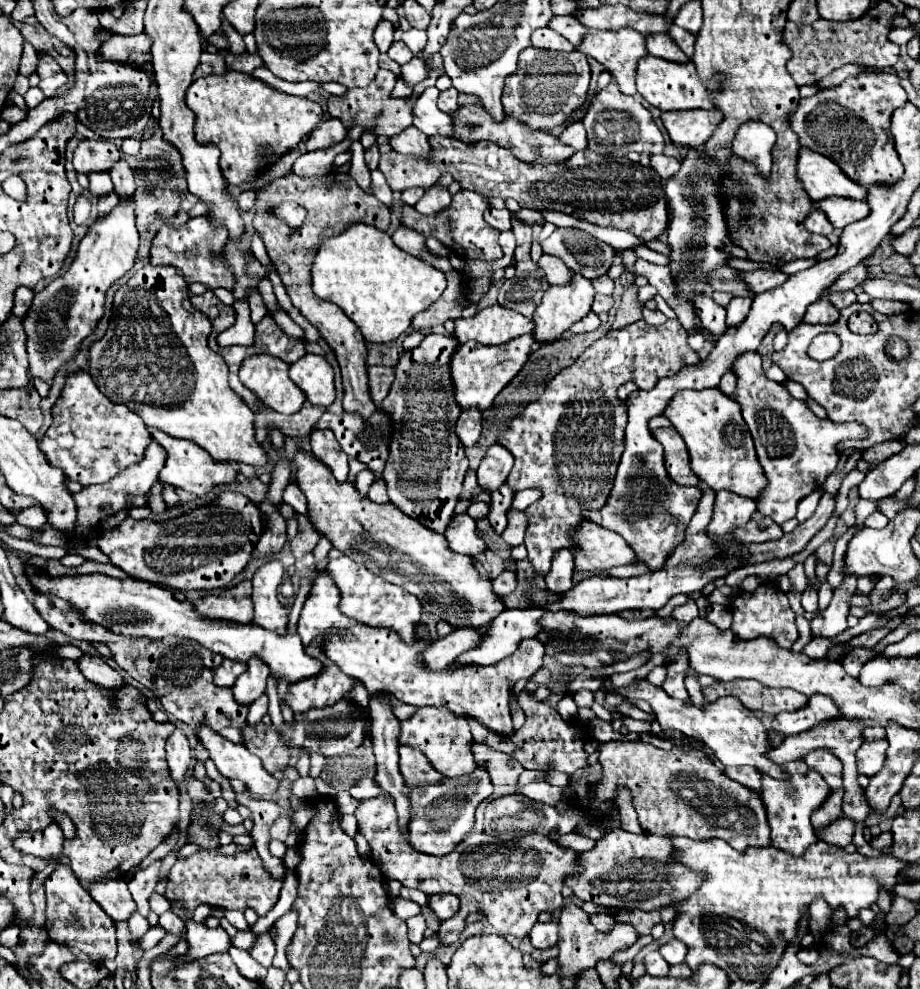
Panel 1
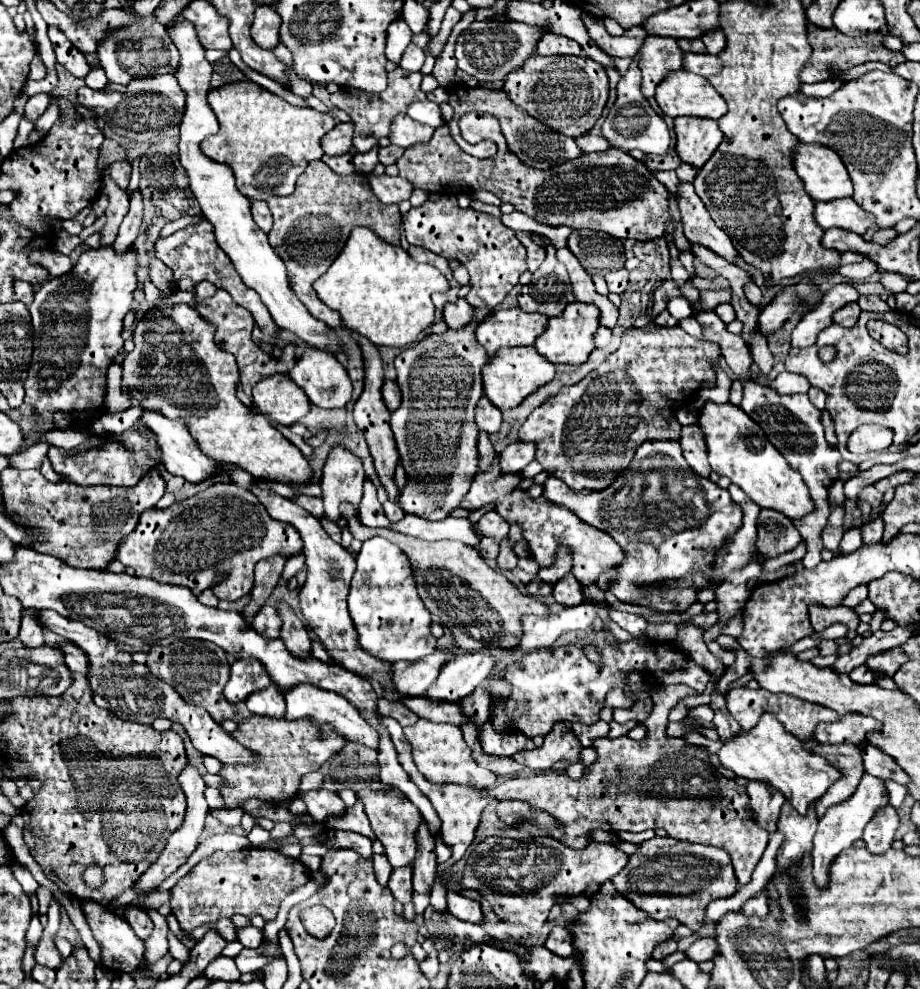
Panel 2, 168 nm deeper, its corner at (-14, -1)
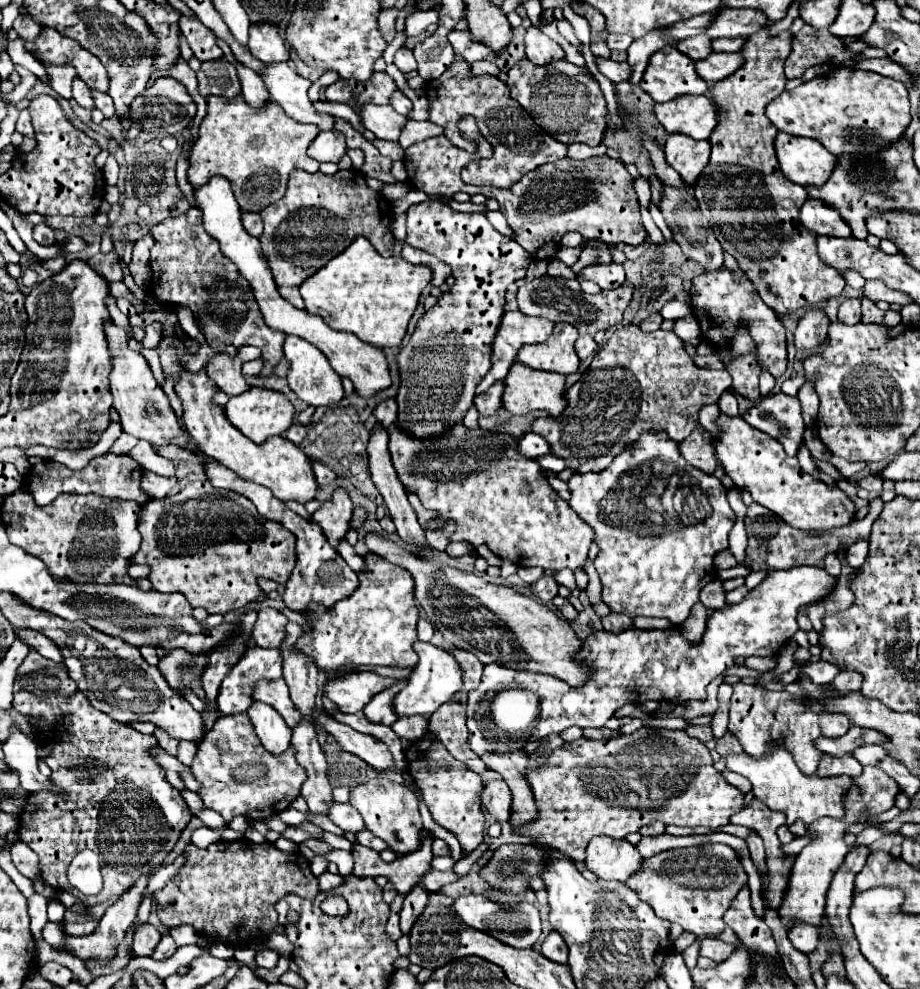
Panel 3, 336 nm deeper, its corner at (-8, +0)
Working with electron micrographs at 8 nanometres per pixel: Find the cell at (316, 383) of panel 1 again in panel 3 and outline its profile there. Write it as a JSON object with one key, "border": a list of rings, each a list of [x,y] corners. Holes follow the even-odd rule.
{"border":[[[287,336],[285,344],[283,344],[283,352],[285,352],[285,358],[289,362],[287,382],[289,382],[291,390],[305,404],[309,404],[309,406],[333,406],[333,404],[343,400],[345,392],[343,392],[343,384],[341,384],[341,376],[337,376],[337,372],[329,366],[329,360],[325,358],[325,354],[321,350],[313,348],[303,338]]]}

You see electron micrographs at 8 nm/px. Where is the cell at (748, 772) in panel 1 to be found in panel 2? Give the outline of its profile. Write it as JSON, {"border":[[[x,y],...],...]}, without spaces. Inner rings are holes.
{"border":[[[749,781],[747,793],[751,799],[749,805],[753,811],[753,821],[769,833],[775,833],[781,807],[785,803],[783,795],[779,795],[779,791],[771,791],[771,787],[765,787],[765,783],[755,781]]]}

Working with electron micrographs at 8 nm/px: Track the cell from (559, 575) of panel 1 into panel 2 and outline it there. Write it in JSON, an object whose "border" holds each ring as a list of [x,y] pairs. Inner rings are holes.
{"border":[[[569,573],[563,581],[559,581],[553,587],[553,597],[559,605],[563,607],[575,607],[579,603],[583,603],[583,589],[581,585],[575,581],[575,577]]]}

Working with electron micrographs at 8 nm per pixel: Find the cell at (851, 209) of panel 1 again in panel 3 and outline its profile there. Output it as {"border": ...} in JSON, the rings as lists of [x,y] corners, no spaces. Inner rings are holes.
{"border":[[[809,198],[803,206],[801,206],[801,214],[799,214],[799,222],[819,234],[819,236],[841,236],[841,238],[849,238],[853,236],[851,226],[841,218],[841,214],[827,206],[821,200]]]}

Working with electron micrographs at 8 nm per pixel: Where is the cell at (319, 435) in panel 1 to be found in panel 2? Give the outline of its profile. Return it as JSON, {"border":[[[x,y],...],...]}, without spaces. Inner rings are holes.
{"border":[[[333,447],[325,463],[325,473],[321,479],[325,515],[331,521],[341,519],[341,505],[359,505],[363,497],[363,467],[361,461],[343,447]]]}

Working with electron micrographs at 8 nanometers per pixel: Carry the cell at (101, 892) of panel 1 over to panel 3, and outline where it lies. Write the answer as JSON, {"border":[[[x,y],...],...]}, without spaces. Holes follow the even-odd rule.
{"border":[[[141,924],[135,928],[135,934],[133,934],[133,952],[135,956],[151,956],[157,942],[159,942],[161,934],[155,926],[151,924]]]}

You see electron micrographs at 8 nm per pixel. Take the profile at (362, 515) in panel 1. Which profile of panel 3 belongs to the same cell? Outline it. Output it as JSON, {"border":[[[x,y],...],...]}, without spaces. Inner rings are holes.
{"border":[[[367,534],[365,544],[371,552],[381,554],[385,560],[411,570],[417,602],[421,604],[427,620],[453,648],[475,654],[483,664],[495,662],[517,670],[537,670],[557,676],[571,686],[581,686],[589,680],[589,670],[571,656],[581,646],[581,640],[573,634],[569,622],[559,618],[549,606],[533,600],[531,596],[519,594],[509,586],[485,582],[473,572],[441,566],[437,560],[407,552],[385,536]]]}

